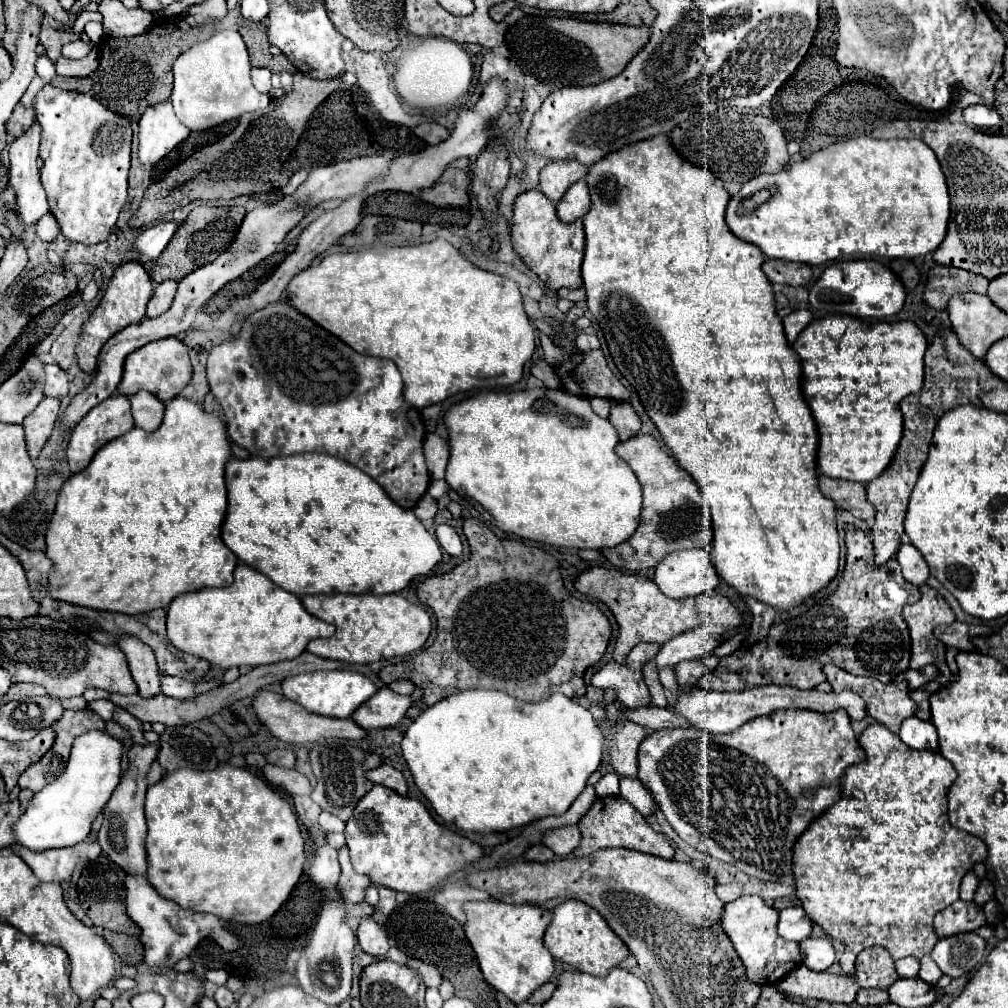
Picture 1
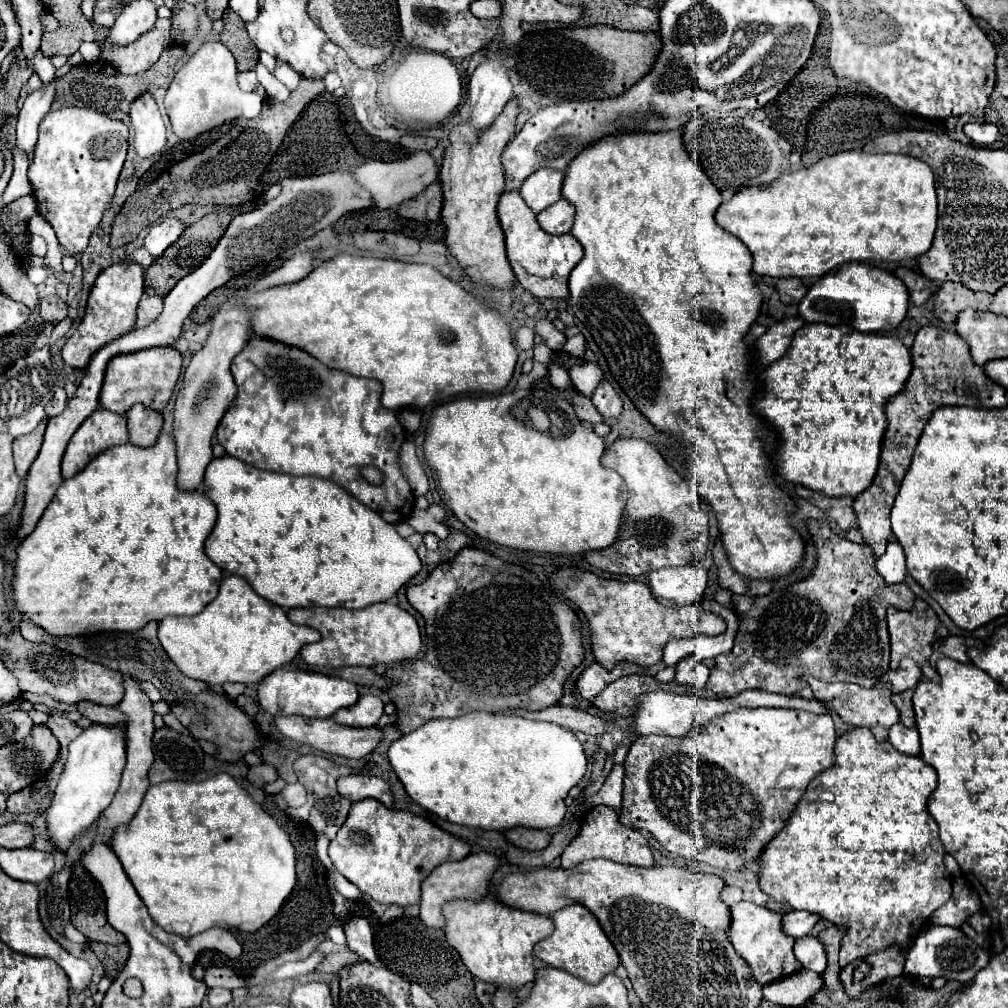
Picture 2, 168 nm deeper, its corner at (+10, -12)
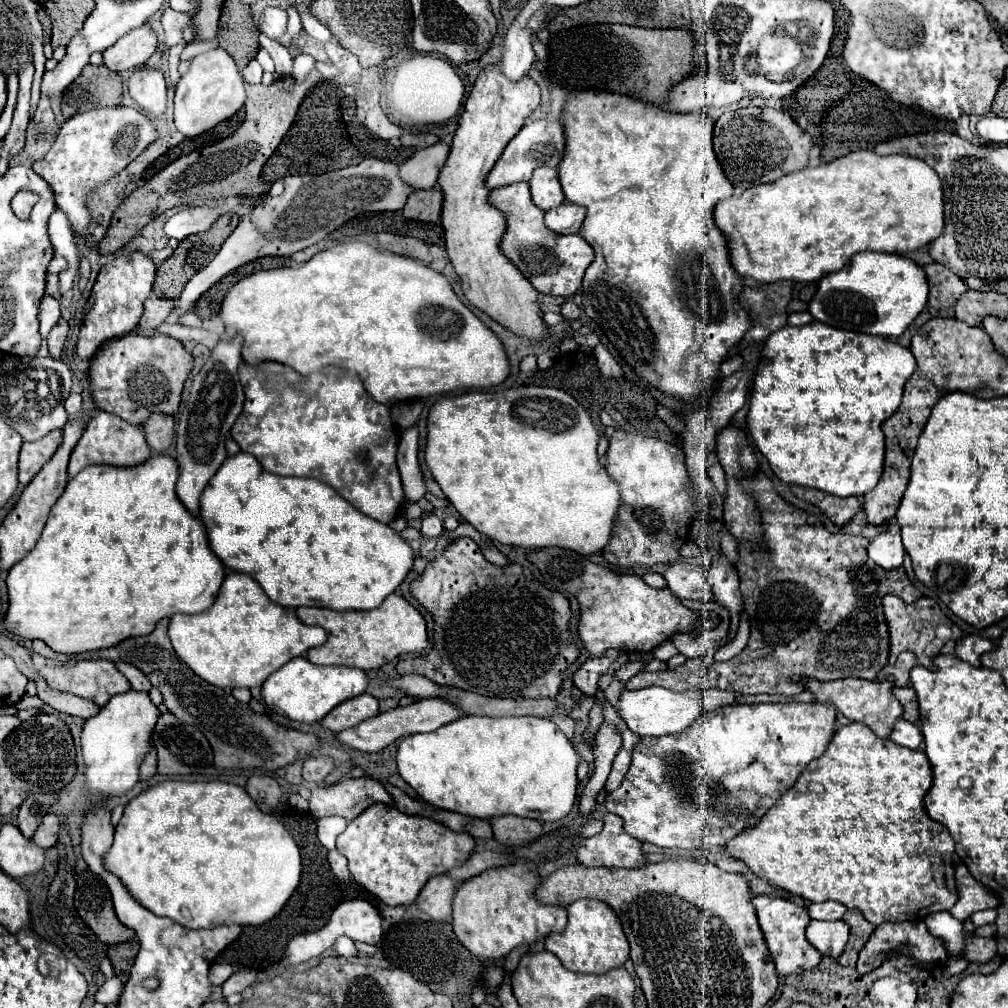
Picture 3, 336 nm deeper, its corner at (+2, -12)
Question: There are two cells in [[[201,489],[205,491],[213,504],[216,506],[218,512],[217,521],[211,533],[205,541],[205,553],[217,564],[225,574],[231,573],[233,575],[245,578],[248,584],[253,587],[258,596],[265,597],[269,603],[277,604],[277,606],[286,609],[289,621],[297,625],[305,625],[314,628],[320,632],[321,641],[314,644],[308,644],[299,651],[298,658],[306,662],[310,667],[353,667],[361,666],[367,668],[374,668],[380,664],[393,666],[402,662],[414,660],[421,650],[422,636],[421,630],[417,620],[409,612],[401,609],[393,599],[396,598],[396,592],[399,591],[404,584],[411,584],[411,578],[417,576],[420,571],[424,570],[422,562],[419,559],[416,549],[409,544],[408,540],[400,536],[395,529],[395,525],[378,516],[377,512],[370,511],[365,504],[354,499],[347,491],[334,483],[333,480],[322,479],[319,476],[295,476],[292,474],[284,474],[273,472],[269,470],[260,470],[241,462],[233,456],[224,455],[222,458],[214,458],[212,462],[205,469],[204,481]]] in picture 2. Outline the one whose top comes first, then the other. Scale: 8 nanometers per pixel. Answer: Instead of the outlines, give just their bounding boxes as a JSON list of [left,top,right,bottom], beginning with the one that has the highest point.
[[201,455,424,610],[286,600,422,669]]

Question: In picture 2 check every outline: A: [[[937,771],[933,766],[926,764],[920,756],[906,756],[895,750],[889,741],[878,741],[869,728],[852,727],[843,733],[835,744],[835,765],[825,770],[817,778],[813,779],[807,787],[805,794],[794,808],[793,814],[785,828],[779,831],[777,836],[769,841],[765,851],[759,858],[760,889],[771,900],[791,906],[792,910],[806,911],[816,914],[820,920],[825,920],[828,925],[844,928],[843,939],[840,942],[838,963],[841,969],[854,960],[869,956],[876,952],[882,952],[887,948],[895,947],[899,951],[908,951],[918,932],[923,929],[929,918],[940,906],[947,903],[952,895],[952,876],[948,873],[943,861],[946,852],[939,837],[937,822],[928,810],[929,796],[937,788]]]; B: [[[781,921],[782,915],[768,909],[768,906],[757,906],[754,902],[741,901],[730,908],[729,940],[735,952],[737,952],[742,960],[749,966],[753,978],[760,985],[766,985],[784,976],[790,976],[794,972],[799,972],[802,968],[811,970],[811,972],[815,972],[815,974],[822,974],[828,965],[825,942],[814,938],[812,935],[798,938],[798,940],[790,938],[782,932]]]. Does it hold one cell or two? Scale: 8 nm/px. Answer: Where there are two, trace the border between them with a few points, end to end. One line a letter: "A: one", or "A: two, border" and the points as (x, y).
A: one
B: two, border (795, 940), (793, 942), (793, 952), (803, 967)

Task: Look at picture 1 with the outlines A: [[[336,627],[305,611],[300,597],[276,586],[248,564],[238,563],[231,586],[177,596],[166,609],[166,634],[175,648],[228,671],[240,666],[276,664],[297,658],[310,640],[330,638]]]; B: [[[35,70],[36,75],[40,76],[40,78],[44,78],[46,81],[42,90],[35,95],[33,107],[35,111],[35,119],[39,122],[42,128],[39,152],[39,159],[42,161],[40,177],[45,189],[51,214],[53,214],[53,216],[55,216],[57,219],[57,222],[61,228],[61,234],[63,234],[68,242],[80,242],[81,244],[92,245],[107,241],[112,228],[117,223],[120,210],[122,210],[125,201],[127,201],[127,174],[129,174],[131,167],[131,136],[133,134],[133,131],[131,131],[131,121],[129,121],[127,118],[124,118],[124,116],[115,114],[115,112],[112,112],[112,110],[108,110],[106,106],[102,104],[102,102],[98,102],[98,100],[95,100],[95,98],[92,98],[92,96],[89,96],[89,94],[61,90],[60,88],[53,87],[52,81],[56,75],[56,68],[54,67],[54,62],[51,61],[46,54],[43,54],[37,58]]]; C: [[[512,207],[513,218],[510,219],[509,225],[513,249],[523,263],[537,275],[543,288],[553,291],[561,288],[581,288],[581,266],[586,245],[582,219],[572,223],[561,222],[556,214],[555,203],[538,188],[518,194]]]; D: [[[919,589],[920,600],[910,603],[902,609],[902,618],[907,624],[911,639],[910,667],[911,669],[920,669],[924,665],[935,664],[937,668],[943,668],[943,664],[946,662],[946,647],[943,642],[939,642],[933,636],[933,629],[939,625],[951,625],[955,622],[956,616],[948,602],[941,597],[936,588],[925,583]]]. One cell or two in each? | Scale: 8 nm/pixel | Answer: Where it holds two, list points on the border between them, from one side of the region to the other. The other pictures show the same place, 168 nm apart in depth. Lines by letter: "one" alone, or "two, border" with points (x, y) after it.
A: one
B: one
C: one
D: one

